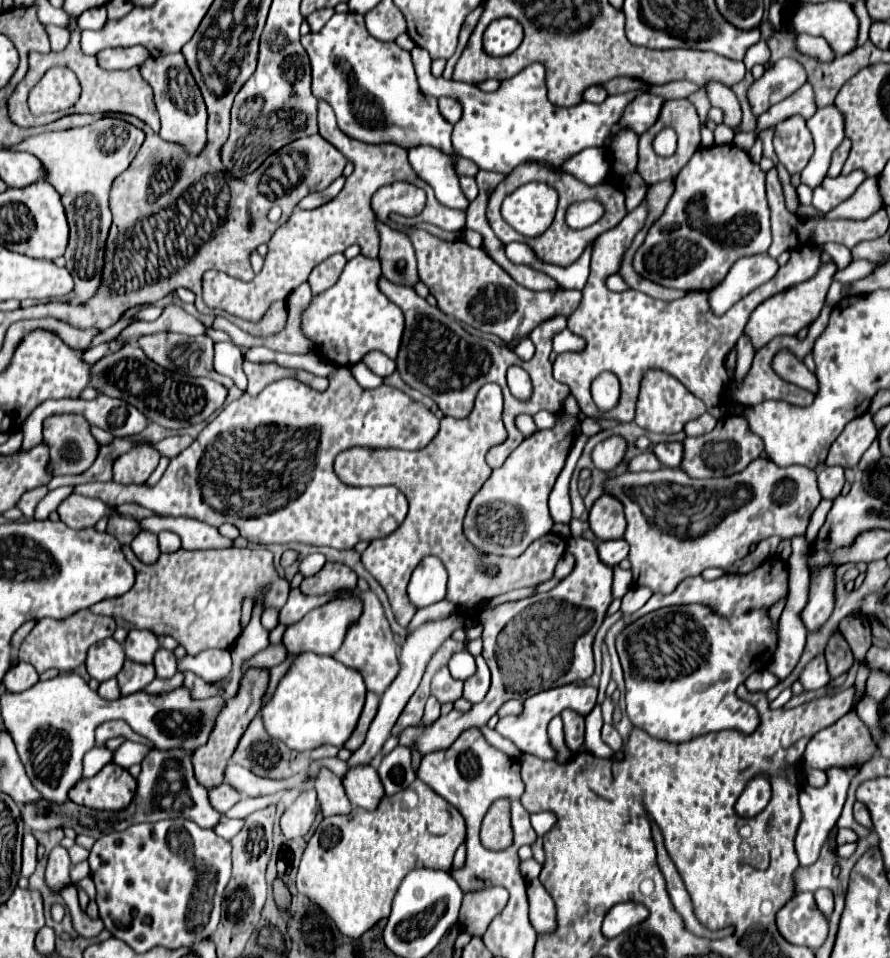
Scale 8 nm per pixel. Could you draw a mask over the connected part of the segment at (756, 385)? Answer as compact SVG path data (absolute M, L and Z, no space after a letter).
M780 337L780 339L772 339L772 343L768 343L768 345L764 345L760 351L756 351L756 357L754 357L754 361L752 361L752 367L750 367L750 371L746 373L746 377L740 381L740 383L730 383L728 385L728 401L732 401L732 403L738 403L738 405L746 405L746 407L750 407L750 405L758 405L758 403L762 403L762 401L766 401L766 399L778 399L778 401L786 401L786 403L792 403L792 405L810 405L812 401L814 401L814 393L810 393L810 391L806 391L806 389L800 389L800 387L796 387L796 385L792 385L792 383L786 383L784 379L780 379L774 371L772 371L772 367L770 367L770 363L772 363L772 357L776 355L776 351L778 349L782 349L782 347L792 347L794 349L794 345L796 345L796 337Z

